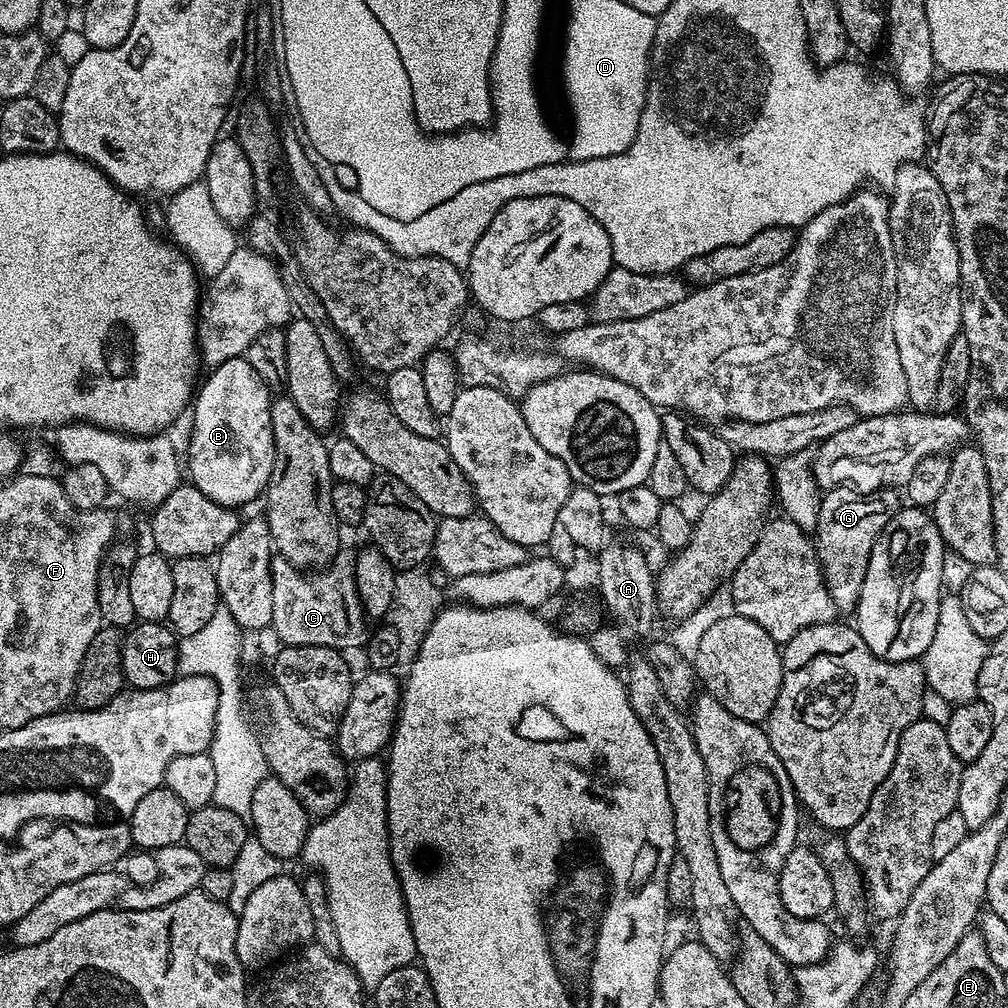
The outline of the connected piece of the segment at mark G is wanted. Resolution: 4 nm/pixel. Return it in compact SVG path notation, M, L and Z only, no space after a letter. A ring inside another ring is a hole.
M844 487L830 488L823 493L814 536L818 541L820 567L824 570L830 598L834 598L841 613L851 613L855 609L862 582L866 578L866 566L870 562L872 547L901 507L902 496L895 487L883 487L868 495Z

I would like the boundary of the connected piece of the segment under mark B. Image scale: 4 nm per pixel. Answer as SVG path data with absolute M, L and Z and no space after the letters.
M236 356L232 360L222 362L217 368L211 369L207 373L208 381L204 385L199 385L198 391L194 396L194 407L192 412L192 441L188 444L188 464L186 460L186 472L190 475L190 483L198 490L202 490L202 494L206 494L206 498L210 498L216 504L220 504L224 508L231 508L233 510L243 509L243 504L248 504L256 495L263 493L268 486L268 479L272 473L272 467L274 466L274 434L272 433L272 427L270 426L270 406L273 402L273 397L270 393L268 384L259 376L257 370L254 370L253 366L250 366L250 362L245 359L244 356Z

